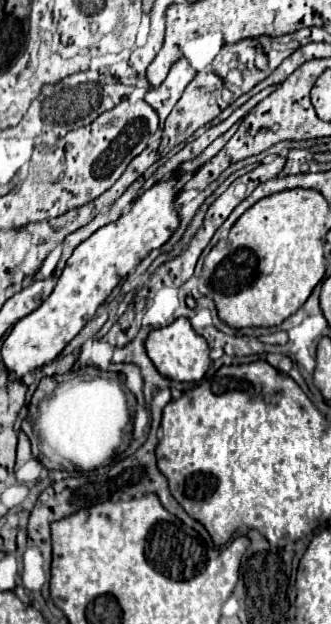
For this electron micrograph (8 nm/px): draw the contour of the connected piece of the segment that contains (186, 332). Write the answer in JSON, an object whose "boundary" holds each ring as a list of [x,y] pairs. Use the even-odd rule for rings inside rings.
{"boundary":[[[177,318],[169,326],[151,330],[149,336],[147,336],[145,346],[147,346],[149,358],[155,364],[155,368],[159,370],[159,374],[163,374],[171,380],[177,380],[177,382],[199,382],[211,366],[209,346],[207,346],[205,338],[199,336],[191,328],[191,322],[187,318]]]}

